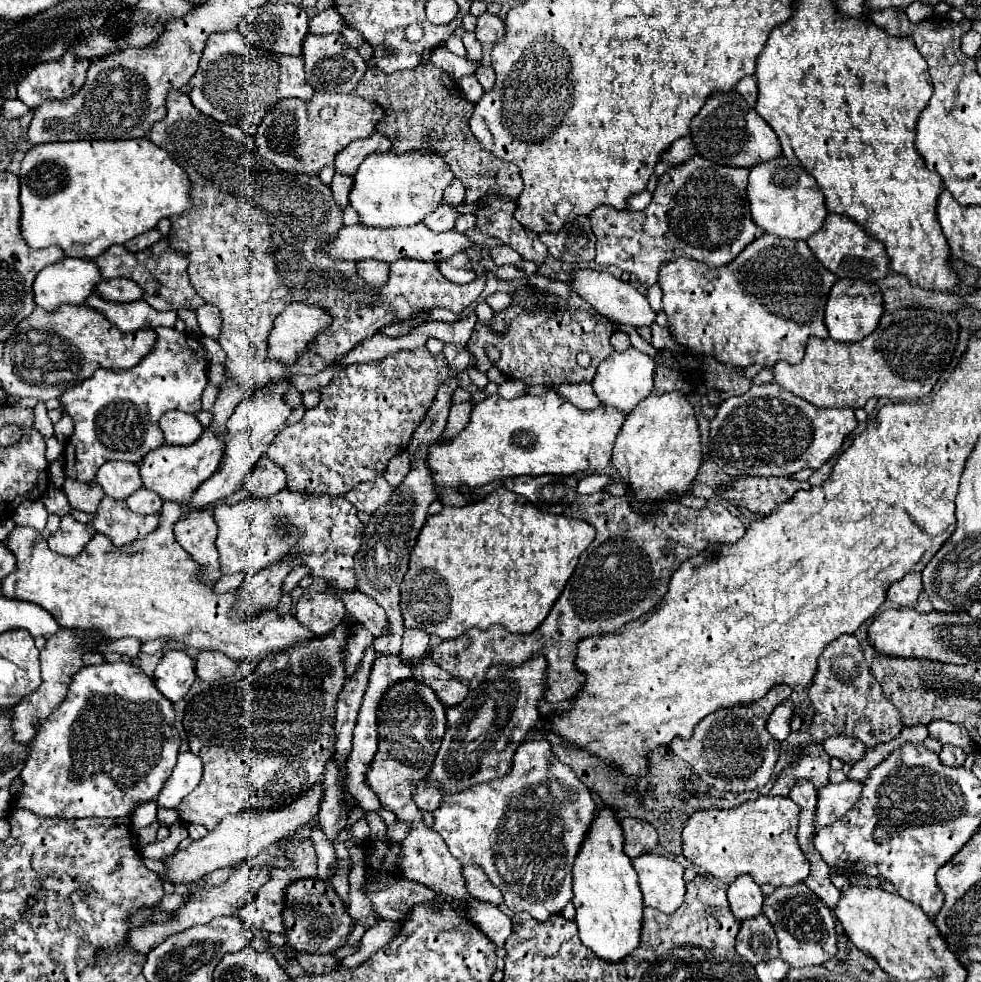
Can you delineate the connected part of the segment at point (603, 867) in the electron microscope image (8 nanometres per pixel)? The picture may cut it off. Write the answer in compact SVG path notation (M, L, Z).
M602 806L580 846L576 866L572 868L574 906L578 936L598 956L608 962L618 962L628 956L640 942L642 924L642 894L636 878L632 878L632 864L624 852L624 834L620 820L610 806Z

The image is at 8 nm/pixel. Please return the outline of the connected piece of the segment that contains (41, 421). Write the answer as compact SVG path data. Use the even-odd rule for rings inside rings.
M38 402L34 406L34 428L44 436L44 438L50 438L54 434L54 428L52 428L52 422L46 414L46 404L44 402Z

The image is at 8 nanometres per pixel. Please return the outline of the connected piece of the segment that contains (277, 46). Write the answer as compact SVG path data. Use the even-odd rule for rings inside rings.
M264 4L260 8L252 8L242 24L238 26L240 34L250 46L258 46L264 50L270 50L274 54L302 54L302 40L308 34L308 14L302 6L296 4Z

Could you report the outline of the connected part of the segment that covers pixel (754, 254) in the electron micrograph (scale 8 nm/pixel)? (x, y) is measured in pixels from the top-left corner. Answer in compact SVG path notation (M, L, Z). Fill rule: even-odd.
M762 234L730 266L718 266L718 270L690 262L690 258L666 262L658 286L662 288L668 330L676 344L726 366L760 364L772 368L778 360L798 364L810 336L828 338L824 304L836 280L814 258L804 240L784 246L780 238Z

